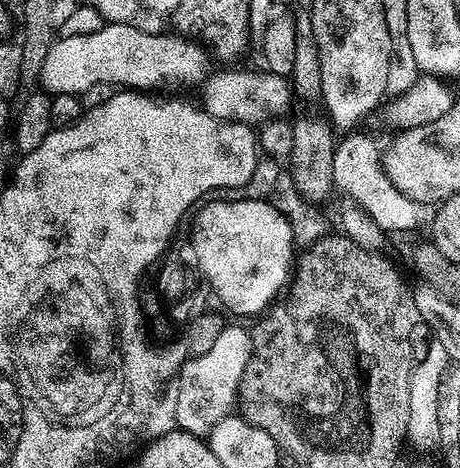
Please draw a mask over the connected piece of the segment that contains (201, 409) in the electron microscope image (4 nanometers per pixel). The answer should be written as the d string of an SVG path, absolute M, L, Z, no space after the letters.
M224 324L205 355L183 362L175 390L175 423L184 433L206 435L236 408L241 375L251 354L251 334L239 325Z

